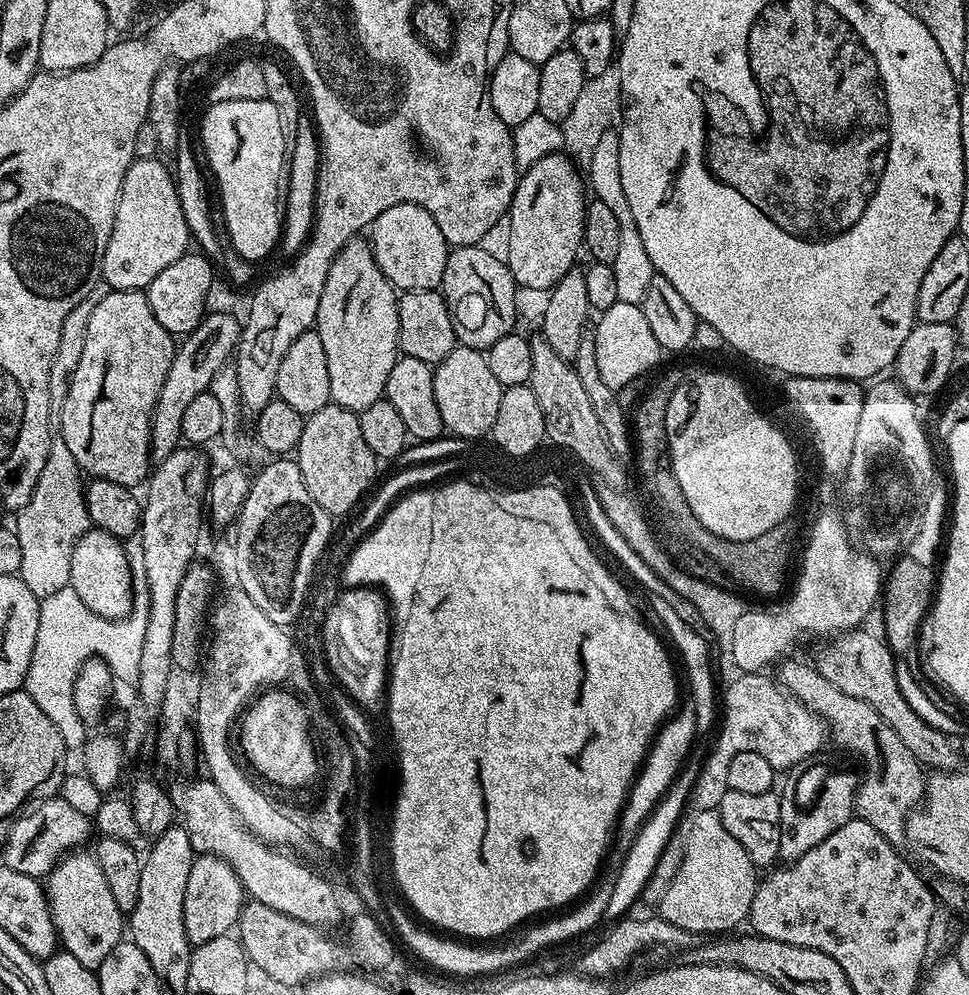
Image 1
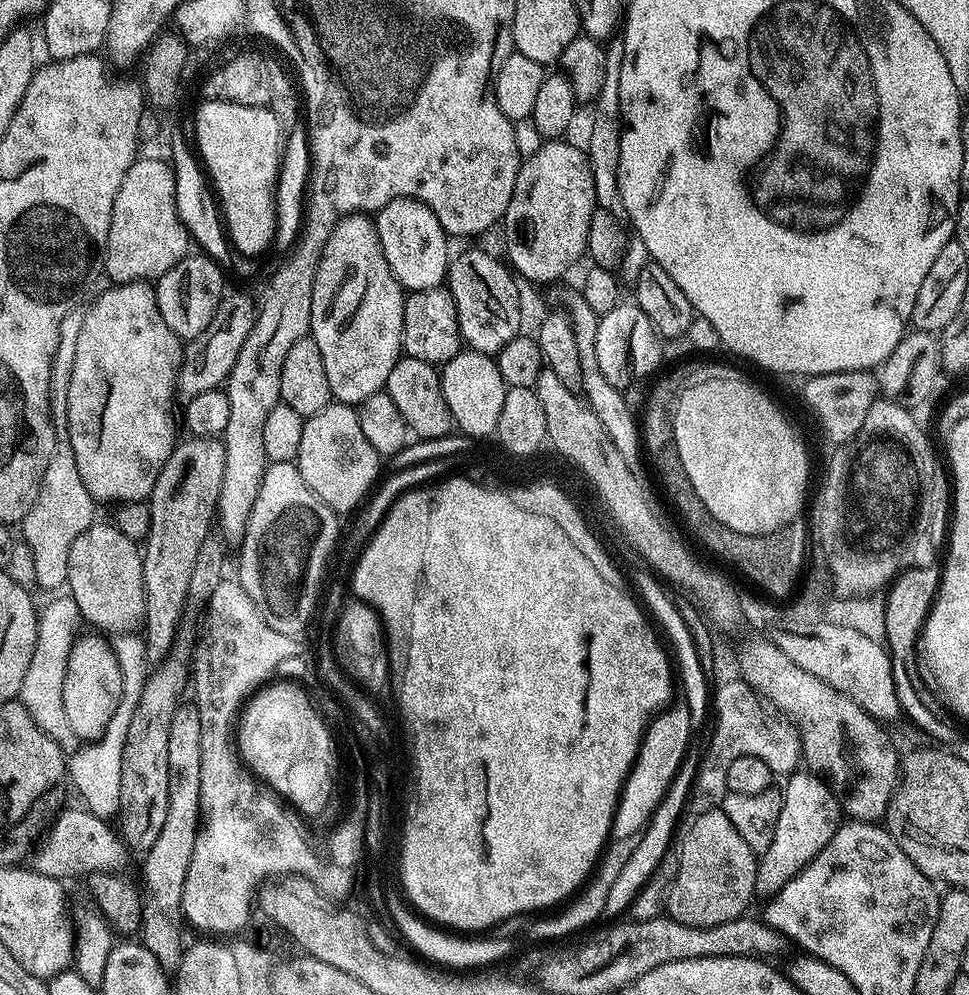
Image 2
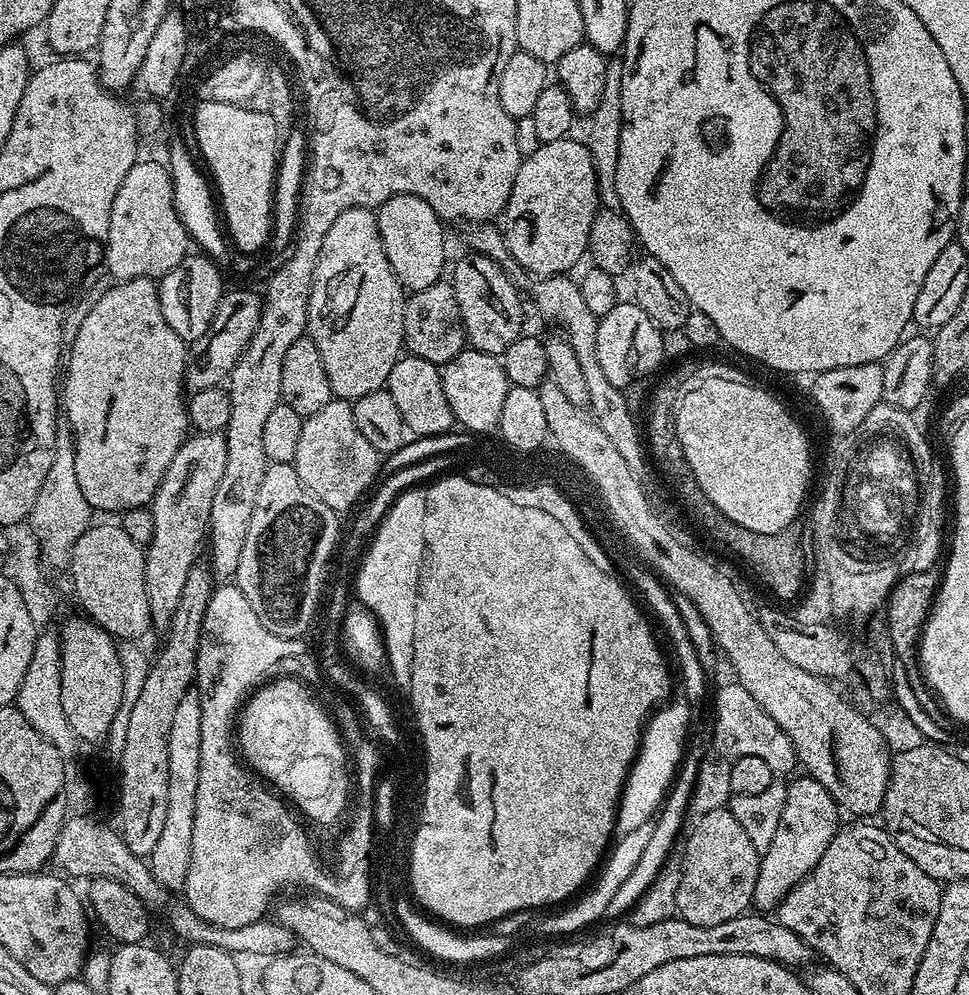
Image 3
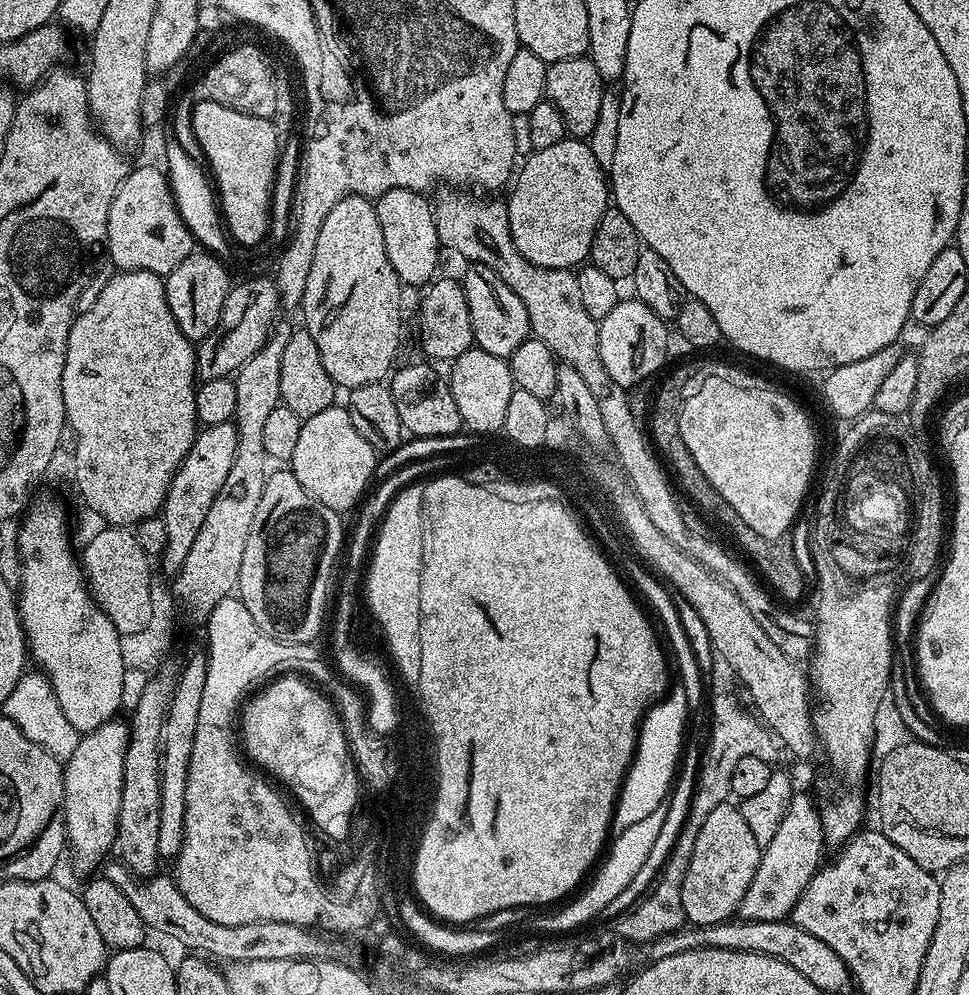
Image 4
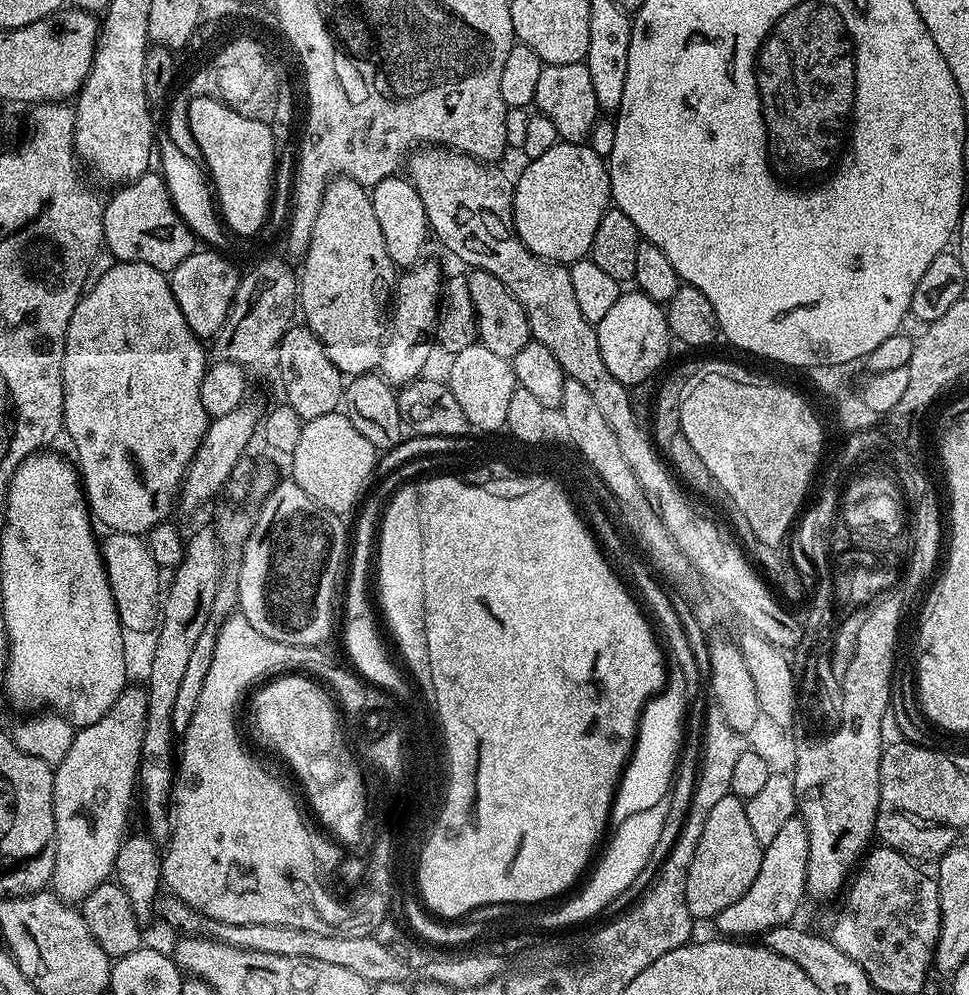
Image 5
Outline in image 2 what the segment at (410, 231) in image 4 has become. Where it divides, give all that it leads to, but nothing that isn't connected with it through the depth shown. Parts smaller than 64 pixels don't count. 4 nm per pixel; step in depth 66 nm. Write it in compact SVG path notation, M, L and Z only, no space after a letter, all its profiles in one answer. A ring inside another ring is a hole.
M410 196L397 198L375 213L374 219L382 242L382 254L386 254L386 262L401 288L417 292L439 288L445 283L450 263L450 237L438 218L434 218L434 210L430 210L430 206Z

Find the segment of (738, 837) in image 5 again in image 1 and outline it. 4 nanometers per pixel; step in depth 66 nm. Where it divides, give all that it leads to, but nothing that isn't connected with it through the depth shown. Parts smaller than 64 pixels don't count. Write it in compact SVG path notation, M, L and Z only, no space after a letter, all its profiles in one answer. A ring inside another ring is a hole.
M715 808L691 813L688 833L682 837L684 857L678 874L670 882L658 905L658 915L682 930L697 934L728 934L747 921L754 902L758 883L758 869L750 862L750 854L722 826L722 818Z

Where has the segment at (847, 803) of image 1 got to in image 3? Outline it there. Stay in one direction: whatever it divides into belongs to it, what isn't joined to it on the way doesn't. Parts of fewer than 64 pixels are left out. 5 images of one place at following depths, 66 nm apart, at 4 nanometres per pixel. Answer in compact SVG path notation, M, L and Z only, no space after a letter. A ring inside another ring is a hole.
M800 774L796 781L788 784L786 807L782 810L774 839L770 841L770 850L761 855L758 882L754 882L752 902L761 913L768 914L775 910L786 894L790 894L790 890L794 890L794 886L801 884L812 873L814 866L818 866L818 858L826 854L826 846L830 846L842 827L840 816L841 809L822 782Z

